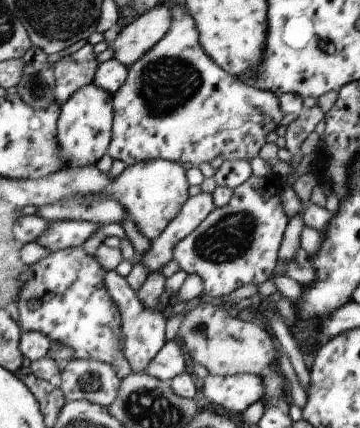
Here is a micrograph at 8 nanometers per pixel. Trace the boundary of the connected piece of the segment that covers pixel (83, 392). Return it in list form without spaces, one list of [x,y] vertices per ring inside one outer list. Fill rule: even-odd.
[[[74,359],[65,365],[58,385],[63,389],[67,401],[85,400],[107,407],[109,403],[113,403],[121,381],[115,369],[107,363]]]

